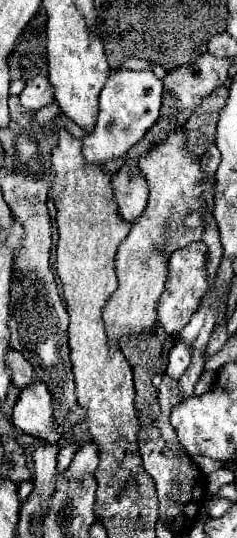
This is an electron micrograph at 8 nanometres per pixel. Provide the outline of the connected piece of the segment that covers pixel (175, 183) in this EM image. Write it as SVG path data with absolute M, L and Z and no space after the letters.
M175 130L175 134L163 140L163 144L159 144L159 148L155 148L139 168L149 186L147 208L133 222L129 236L117 250L115 272L119 288L103 310L103 320L113 348L117 348L121 334L139 334L155 324L157 302L167 282L167 260L171 252L189 242L199 242L203 234L199 202L199 194L203 192L203 172L199 162L193 160L185 148L183 130Z

